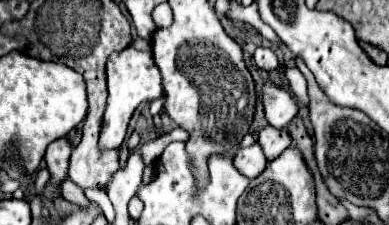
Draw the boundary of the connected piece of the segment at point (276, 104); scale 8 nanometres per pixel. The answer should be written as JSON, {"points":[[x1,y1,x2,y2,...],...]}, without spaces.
{"points":[[266,84,262,90,262,102,264,102,266,120,274,128,286,128,290,120,298,114,296,98,280,86]]}

